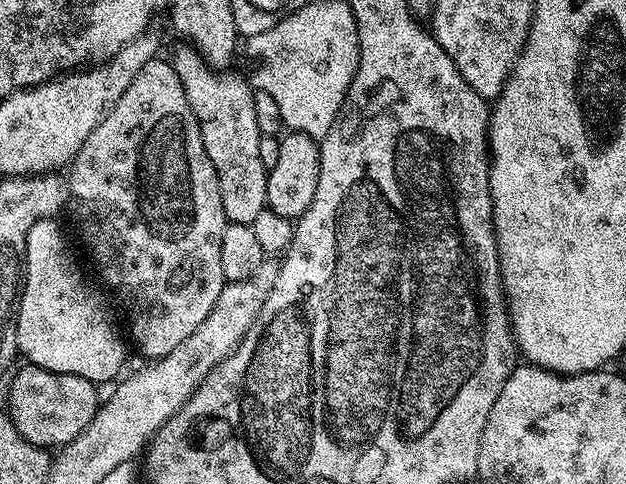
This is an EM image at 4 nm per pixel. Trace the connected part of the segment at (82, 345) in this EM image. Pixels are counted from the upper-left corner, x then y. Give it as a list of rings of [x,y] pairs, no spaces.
[[[45,219],[34,223],[26,239],[20,304],[16,310],[17,350],[25,362],[39,369],[78,375],[93,383],[115,382],[124,365],[124,337],[108,310],[103,291],[84,278],[58,222]]]

